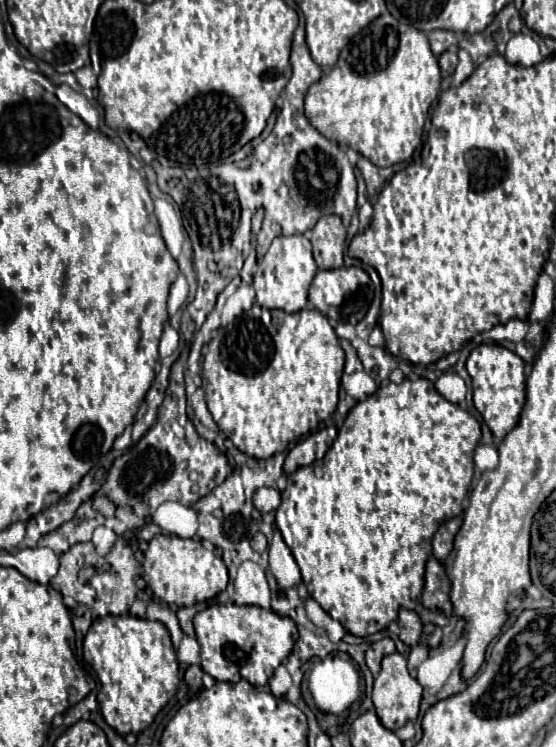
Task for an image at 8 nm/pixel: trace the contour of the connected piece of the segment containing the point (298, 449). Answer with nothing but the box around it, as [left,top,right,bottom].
[285,426,338,473]

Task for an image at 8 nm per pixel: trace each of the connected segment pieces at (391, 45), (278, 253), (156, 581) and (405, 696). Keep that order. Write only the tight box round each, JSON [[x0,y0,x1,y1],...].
[[305,13,441,167],[253,235,317,313],[143,535,227,607],[373,653,423,731]]

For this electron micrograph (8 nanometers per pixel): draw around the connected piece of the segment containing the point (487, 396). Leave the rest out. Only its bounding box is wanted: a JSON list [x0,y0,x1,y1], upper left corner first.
[467,345,525,439]

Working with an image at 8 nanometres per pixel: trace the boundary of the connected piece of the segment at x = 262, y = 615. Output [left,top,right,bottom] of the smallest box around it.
[195,605,297,687]

